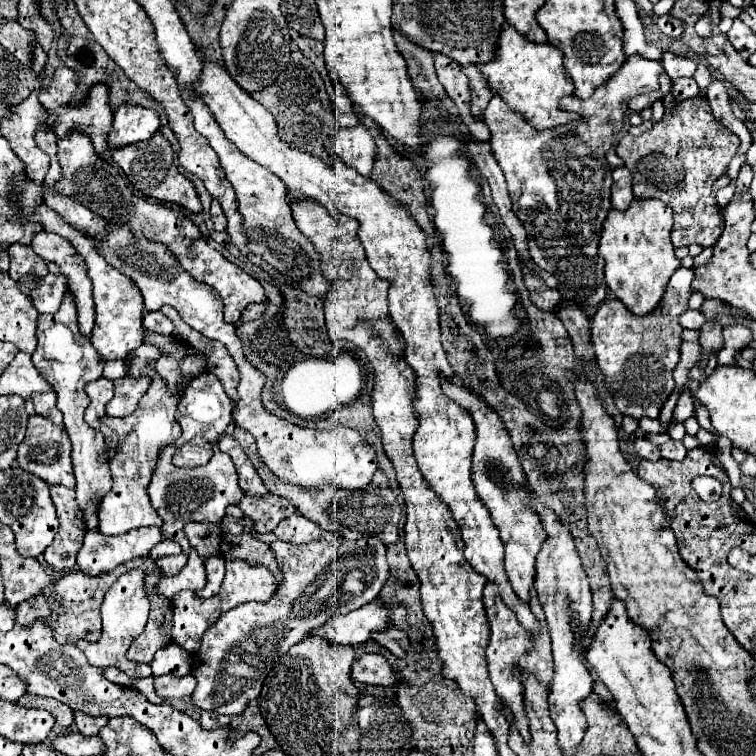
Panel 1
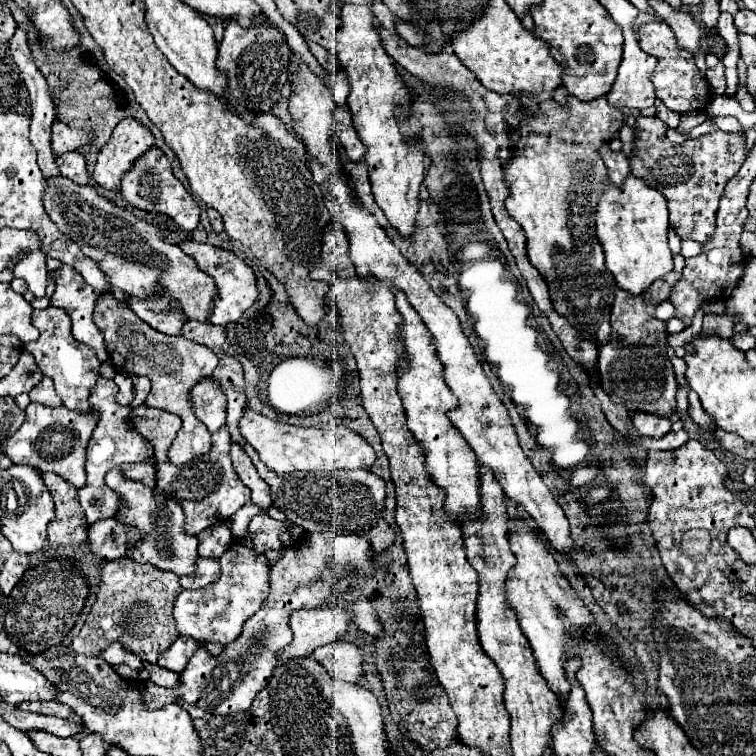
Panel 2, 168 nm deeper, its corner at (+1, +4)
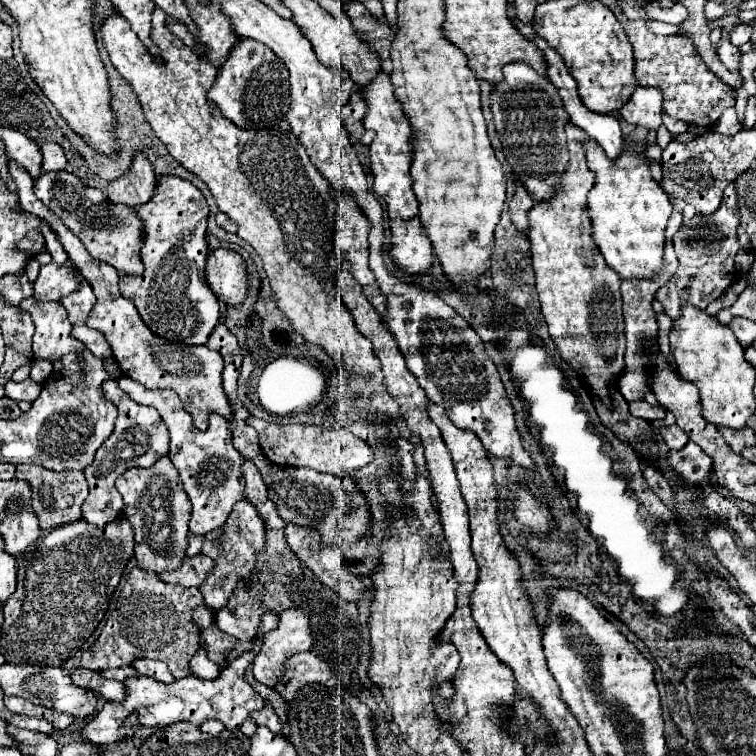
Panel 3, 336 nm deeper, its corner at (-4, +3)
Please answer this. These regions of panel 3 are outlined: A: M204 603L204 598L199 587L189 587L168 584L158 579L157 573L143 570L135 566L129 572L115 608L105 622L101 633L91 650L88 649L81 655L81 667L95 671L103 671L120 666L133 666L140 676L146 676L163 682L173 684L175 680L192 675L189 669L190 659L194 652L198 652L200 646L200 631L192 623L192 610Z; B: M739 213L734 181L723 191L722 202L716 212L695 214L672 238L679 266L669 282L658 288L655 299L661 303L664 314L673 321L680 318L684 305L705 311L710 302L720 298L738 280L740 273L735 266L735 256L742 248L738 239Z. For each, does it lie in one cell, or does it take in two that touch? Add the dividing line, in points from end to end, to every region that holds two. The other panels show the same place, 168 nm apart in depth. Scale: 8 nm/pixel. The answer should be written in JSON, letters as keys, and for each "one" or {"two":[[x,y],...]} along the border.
{"A":{"two":[[131,664],[138,657],[160,659],[176,678]]},"B":"one"}

